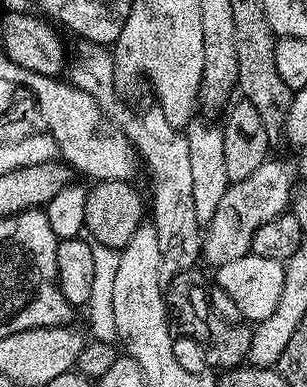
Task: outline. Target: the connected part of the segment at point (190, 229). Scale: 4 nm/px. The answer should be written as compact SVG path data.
M85 41L75 44L68 59L69 83L98 102L102 112L122 130L124 137L128 137L145 166L147 163L152 171L148 207L154 210L152 222L160 240L160 281L168 285L180 273L191 270L202 253L203 232L196 217L196 204L192 201L192 160L188 154L188 141L185 134L164 117L157 105L133 111L118 96L118 87L114 84L114 56L109 46Z

